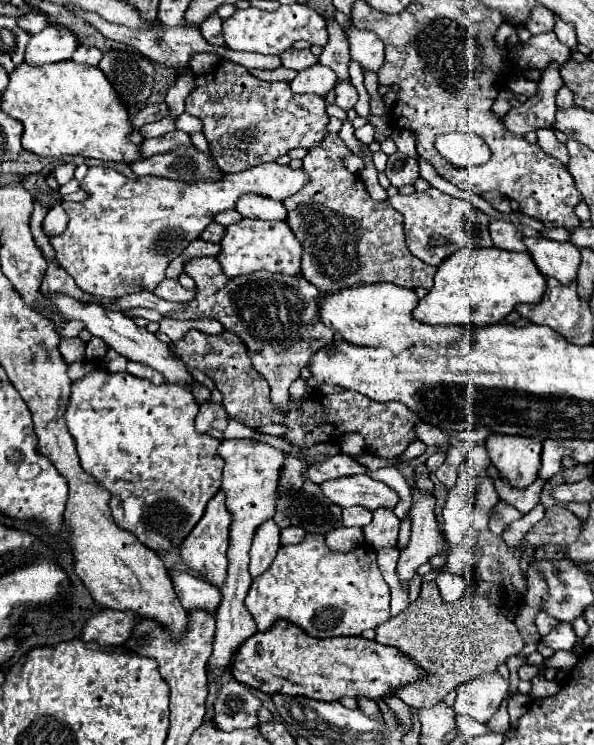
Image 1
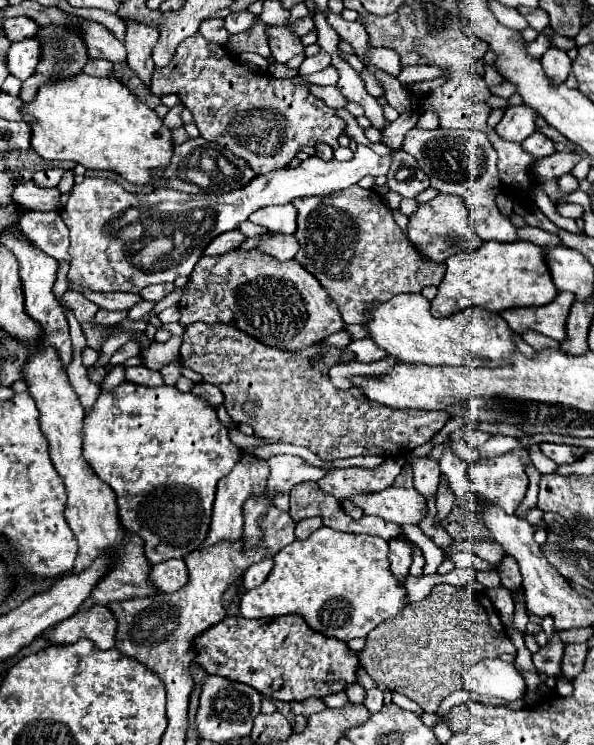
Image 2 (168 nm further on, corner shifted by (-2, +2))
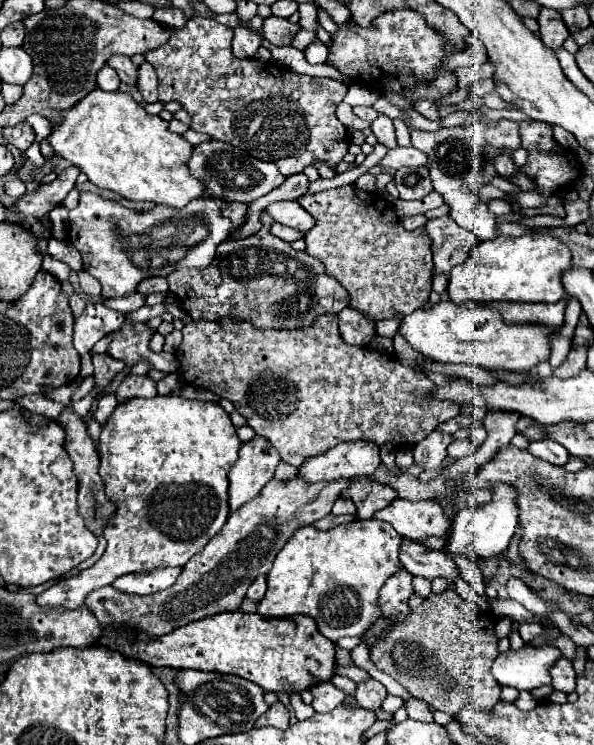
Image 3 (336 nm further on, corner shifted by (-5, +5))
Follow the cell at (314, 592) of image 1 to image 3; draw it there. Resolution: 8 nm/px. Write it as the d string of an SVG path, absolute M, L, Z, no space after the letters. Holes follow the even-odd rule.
M356 519L352 525L340 525L328 531L314 529L312 525L302 527L286 541L282 551L276 555L274 567L266 575L268 591L264 601L258 603L258 613L264 617L290 617L296 613L308 615L316 621L318 631L334 643L346 635L360 637L370 627L370 623L378 619L376 599L380 587L402 567L402 561L398 559L400 545L402 537L394 531L392 525L380 519Z

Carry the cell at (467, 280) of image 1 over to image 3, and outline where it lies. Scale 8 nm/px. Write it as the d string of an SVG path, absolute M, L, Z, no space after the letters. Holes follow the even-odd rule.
M520 235L490 241L478 241L464 265L452 269L448 279L448 295L454 303L492 303L492 301L530 301L558 303L568 293L562 285L564 269L572 267L570 249L550 235Z

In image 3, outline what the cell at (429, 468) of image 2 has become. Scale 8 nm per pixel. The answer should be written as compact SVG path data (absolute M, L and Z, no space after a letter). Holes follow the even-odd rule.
M432 431L424 441L414 447L414 463L422 465L424 469L440 467L442 459L446 457L446 447L454 441L452 435L442 431Z

